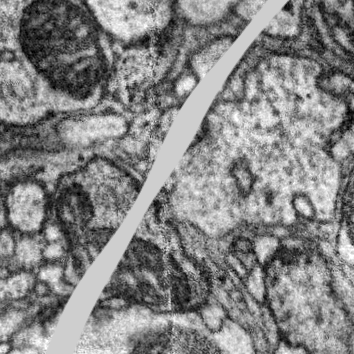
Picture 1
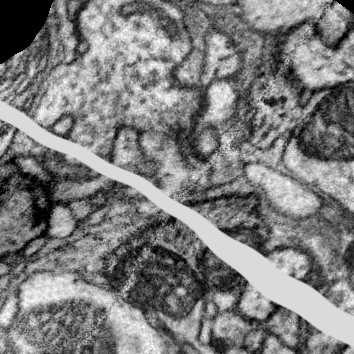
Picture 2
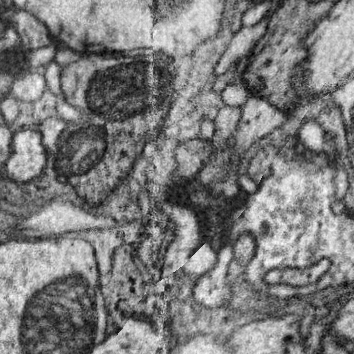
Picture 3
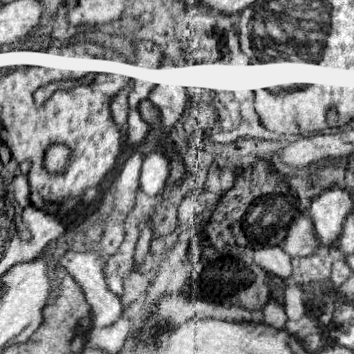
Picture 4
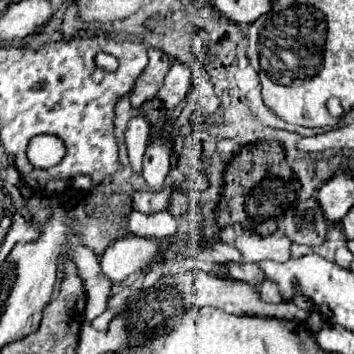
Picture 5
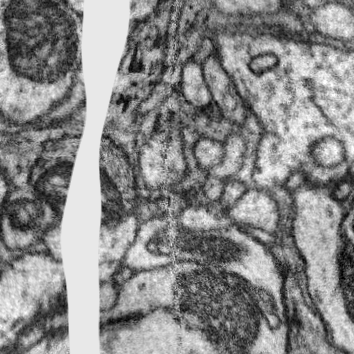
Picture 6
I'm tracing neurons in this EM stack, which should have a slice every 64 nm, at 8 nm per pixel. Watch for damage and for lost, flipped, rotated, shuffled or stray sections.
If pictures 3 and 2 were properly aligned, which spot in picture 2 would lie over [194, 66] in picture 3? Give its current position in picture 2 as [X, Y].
[82, 264]

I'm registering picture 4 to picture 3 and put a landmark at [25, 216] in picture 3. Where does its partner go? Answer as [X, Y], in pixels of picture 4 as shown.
[326, 152]

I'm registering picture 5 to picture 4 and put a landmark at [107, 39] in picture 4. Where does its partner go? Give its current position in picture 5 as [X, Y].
[114, 39]

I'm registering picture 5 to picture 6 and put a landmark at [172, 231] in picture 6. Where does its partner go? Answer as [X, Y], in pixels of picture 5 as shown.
[193, 234]

